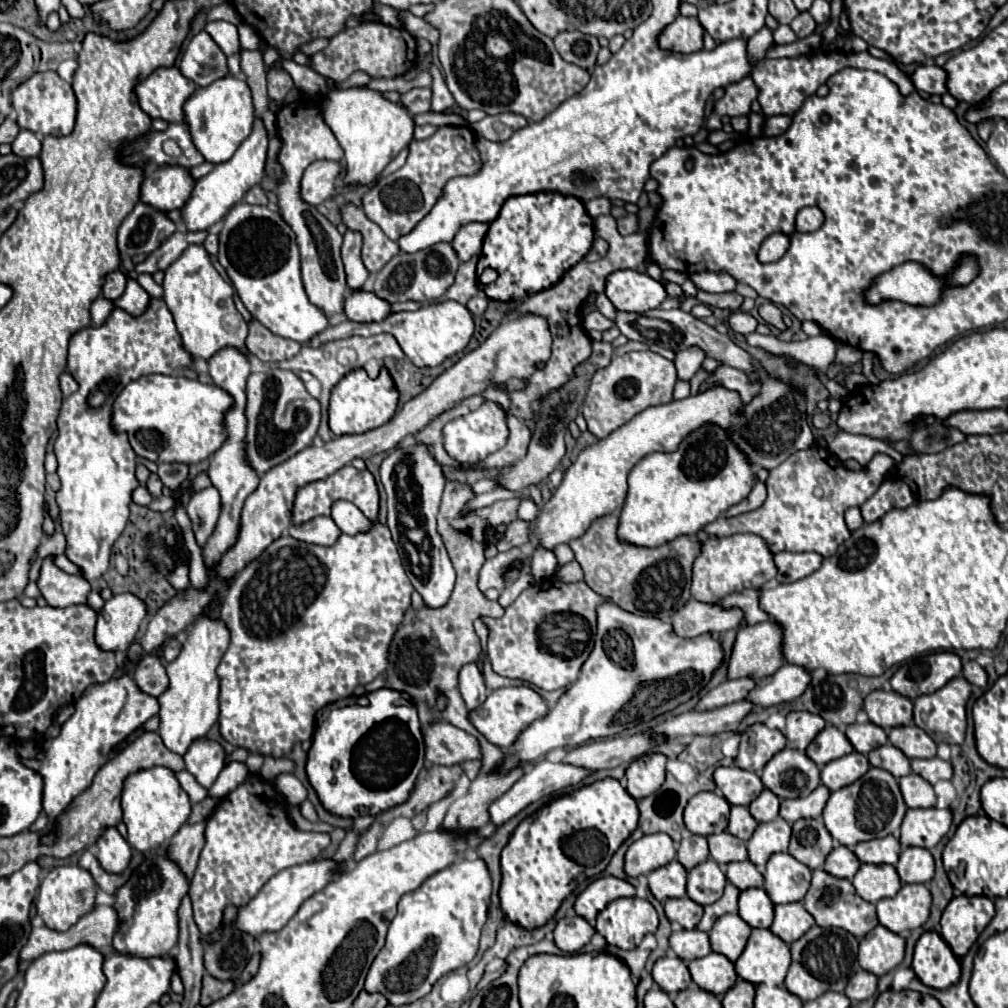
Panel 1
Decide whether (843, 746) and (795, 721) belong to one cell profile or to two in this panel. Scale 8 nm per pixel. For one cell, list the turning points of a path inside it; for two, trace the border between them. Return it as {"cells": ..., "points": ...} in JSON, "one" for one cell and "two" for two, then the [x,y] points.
{"cells":"two","points":[[805,752],[807,750],[807,747],[810,745],[810,742],[812,742],[812,740],[814,740],[814,738],[816,738],[816,736],[827,725]]}

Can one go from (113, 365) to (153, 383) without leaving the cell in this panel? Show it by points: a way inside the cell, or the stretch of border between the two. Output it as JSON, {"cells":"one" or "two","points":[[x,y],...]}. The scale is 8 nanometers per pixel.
{"cells":"two","points":[[112,425],[111,415],[115,399],[118,398],[120,392],[131,381],[138,380],[138,378],[148,374],[183,374]]}

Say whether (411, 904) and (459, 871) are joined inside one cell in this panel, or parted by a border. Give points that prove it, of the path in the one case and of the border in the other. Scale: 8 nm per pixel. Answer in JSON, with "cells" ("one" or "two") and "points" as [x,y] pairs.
{"cells":"one","points":[[429,914],[452,896]]}

